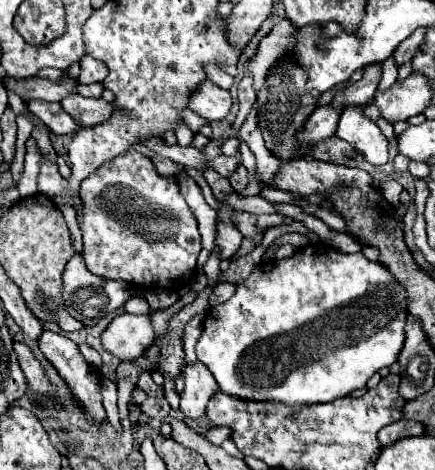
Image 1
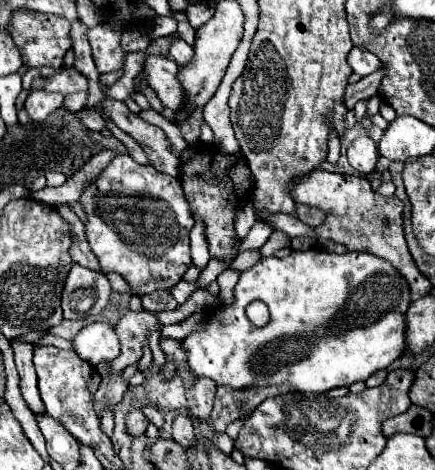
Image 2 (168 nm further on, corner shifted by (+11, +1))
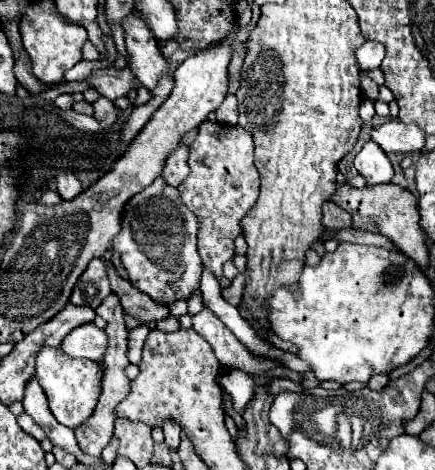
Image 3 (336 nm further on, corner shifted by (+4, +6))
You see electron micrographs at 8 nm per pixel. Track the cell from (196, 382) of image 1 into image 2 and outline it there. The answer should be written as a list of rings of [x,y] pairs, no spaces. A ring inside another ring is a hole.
[[[179,413],[179,415],[173,419],[173,439],[175,439],[179,445],[187,447],[187,449],[191,449],[191,447],[197,445],[197,437],[195,437],[195,431],[193,431],[193,421],[191,421],[189,415]]]

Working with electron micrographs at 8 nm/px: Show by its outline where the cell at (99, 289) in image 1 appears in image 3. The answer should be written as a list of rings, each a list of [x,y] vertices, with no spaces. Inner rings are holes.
[[[94,258],[94,260],[90,260],[84,274],[78,278],[74,292],[70,296],[70,304],[88,306],[88,308],[96,310],[102,304],[102,300],[110,294],[112,294],[112,288],[110,288],[108,276],[106,276],[106,268],[100,258]]]

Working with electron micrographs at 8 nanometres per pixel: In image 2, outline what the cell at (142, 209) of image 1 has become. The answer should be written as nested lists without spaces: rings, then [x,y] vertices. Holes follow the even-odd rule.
[[[117,155],[101,173],[101,177],[85,187],[81,205],[87,213],[87,241],[97,255],[103,273],[119,273],[131,287],[133,295],[143,297],[153,291],[169,291],[183,279],[183,273],[191,265],[189,231],[193,229],[195,221],[177,177],[163,175],[151,165],[139,165],[129,155]]]

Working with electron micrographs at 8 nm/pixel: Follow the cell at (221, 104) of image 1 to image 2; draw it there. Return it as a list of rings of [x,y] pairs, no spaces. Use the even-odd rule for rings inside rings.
[[[147,55],[143,69],[149,73],[149,87],[157,93],[159,101],[171,111],[181,109],[185,93],[181,93],[183,87],[177,81],[177,63],[161,55]]]

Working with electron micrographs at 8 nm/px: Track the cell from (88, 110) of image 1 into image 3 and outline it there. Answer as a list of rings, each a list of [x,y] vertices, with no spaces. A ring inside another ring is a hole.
[[[180,142],[180,144],[170,152],[170,156],[168,156],[166,164],[164,164],[162,176],[164,176],[164,180],[166,180],[168,184],[178,186],[180,182],[186,180],[186,176],[188,176],[188,172],[190,172],[186,160],[188,160],[188,146]]]

